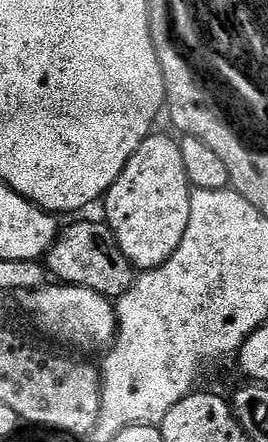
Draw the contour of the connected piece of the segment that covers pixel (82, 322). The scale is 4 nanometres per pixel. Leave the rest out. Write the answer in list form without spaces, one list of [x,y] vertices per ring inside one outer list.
[[[46,285],[24,296],[25,307],[33,314],[33,319],[37,322],[38,327],[36,330],[42,336],[48,337],[66,348],[76,349],[78,352],[97,351],[100,347],[105,349],[116,340],[117,312],[110,300],[91,289],[68,285],[53,286],[57,287]]]

